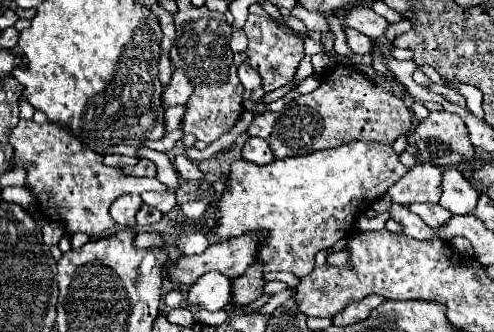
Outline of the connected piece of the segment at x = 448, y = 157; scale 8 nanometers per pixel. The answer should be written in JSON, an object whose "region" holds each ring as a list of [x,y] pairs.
{"region":[[[430,112],[414,130],[420,160],[434,166],[456,166],[474,160],[474,146],[460,116],[450,112]]]}

